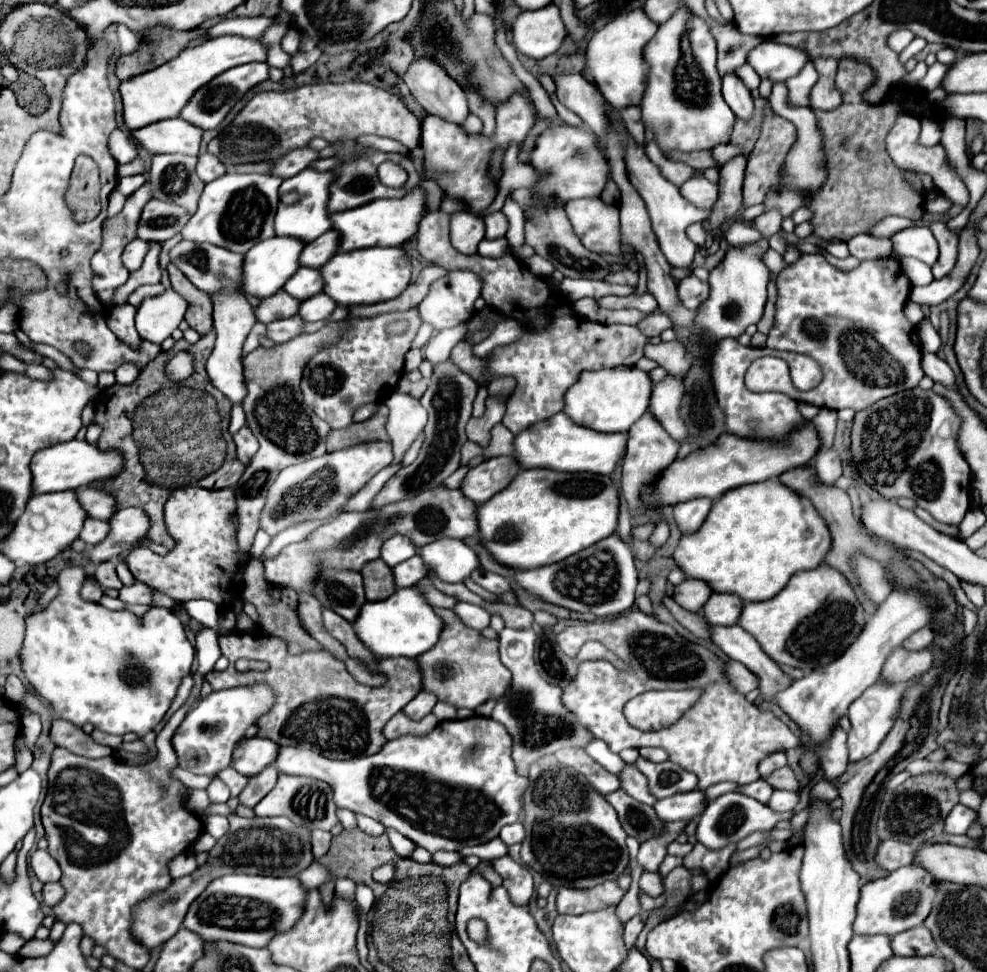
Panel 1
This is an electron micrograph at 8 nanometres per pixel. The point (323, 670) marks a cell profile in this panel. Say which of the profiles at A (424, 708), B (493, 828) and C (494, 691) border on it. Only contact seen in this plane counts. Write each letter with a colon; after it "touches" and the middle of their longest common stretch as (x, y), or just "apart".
A: touches (411, 699)
B: touches (329, 757)
C: touches (420, 673)

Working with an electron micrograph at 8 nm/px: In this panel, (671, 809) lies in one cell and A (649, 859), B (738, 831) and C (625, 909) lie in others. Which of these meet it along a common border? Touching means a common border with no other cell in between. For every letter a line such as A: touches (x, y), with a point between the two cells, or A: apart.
A: touches (676, 820)
B: touches (705, 808)
C: apart

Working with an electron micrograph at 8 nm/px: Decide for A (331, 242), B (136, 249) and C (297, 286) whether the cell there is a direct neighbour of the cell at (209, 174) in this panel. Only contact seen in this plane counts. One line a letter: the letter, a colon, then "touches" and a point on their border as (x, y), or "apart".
A: apart
B: apart
C: apart

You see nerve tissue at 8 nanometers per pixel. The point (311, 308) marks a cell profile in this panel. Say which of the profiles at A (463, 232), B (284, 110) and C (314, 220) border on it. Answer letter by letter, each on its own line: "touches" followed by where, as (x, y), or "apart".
A: apart
B: apart
C: apart

